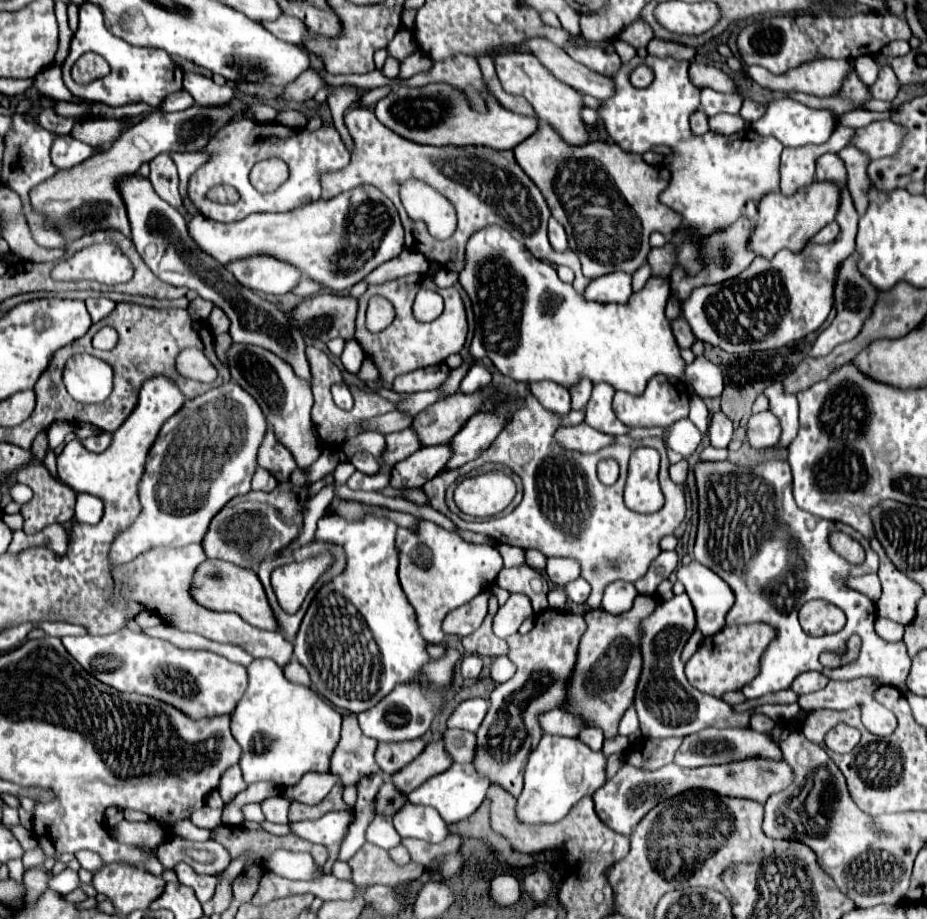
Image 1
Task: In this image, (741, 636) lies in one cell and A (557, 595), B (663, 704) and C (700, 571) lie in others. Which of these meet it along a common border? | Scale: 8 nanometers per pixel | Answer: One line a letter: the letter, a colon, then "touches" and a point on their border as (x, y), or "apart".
A: apart
B: touches (696, 687)
C: touches (715, 633)

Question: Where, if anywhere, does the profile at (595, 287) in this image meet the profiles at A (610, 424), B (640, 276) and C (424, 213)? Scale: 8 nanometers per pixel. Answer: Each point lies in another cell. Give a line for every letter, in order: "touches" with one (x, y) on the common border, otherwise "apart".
A: apart
B: touches (631, 283)
C: apart

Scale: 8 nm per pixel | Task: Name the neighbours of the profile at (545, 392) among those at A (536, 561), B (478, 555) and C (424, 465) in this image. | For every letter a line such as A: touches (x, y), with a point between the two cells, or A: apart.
A: apart
B: apart
C: apart

